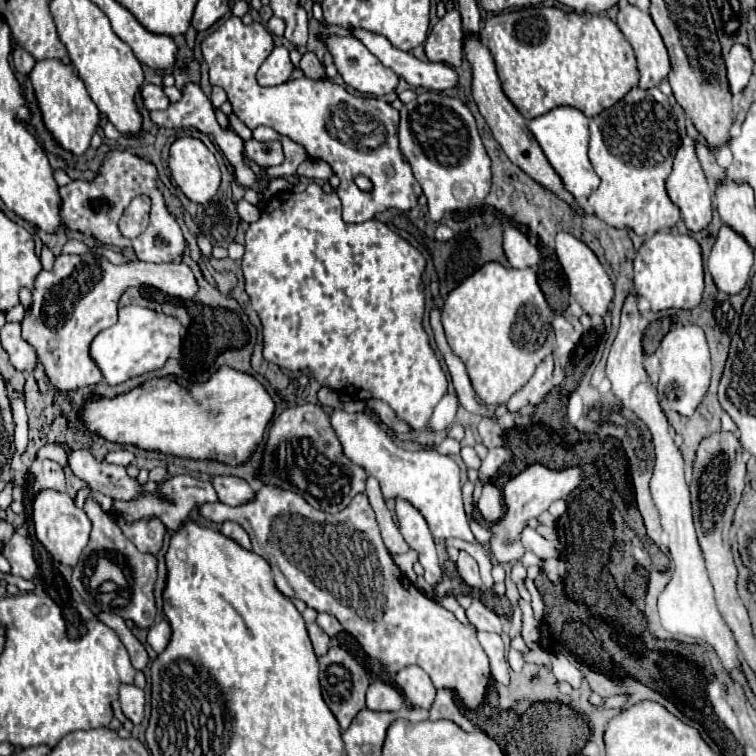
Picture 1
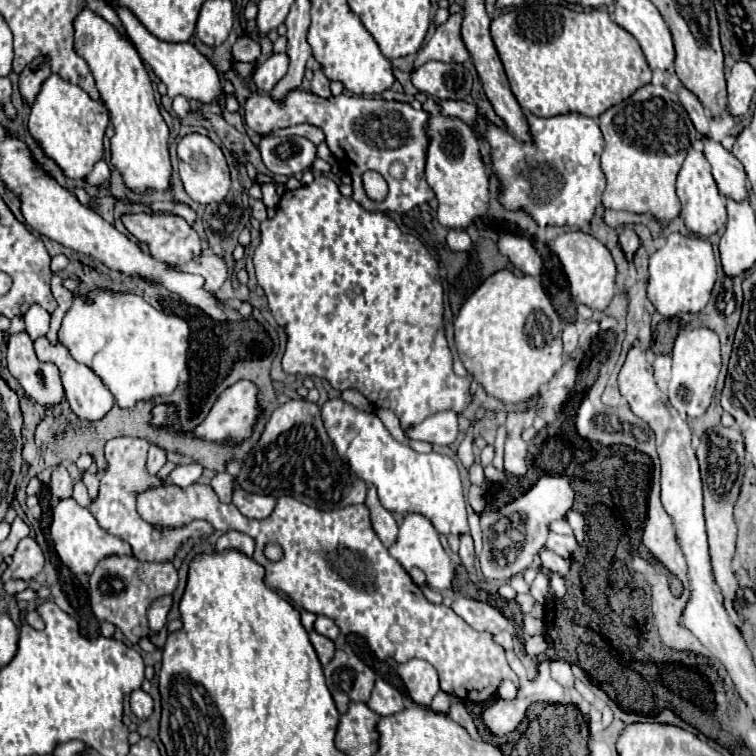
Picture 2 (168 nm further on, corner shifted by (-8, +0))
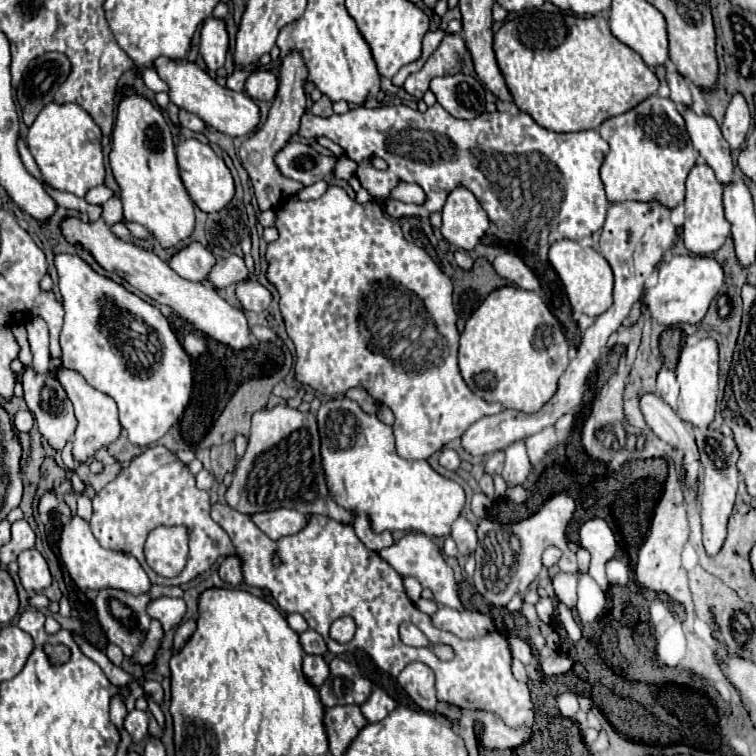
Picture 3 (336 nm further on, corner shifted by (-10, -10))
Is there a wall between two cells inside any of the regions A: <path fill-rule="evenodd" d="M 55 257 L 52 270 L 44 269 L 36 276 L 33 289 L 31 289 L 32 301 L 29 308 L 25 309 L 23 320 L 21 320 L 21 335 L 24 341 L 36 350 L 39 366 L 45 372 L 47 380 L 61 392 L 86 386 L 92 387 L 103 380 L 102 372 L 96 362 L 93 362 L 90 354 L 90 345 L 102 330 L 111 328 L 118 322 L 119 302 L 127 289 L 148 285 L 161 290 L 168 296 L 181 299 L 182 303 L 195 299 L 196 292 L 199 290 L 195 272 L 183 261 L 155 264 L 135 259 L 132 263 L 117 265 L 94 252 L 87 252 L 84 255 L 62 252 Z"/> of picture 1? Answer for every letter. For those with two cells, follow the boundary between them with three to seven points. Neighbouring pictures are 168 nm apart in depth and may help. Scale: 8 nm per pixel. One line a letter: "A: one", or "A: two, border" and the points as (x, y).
A: one

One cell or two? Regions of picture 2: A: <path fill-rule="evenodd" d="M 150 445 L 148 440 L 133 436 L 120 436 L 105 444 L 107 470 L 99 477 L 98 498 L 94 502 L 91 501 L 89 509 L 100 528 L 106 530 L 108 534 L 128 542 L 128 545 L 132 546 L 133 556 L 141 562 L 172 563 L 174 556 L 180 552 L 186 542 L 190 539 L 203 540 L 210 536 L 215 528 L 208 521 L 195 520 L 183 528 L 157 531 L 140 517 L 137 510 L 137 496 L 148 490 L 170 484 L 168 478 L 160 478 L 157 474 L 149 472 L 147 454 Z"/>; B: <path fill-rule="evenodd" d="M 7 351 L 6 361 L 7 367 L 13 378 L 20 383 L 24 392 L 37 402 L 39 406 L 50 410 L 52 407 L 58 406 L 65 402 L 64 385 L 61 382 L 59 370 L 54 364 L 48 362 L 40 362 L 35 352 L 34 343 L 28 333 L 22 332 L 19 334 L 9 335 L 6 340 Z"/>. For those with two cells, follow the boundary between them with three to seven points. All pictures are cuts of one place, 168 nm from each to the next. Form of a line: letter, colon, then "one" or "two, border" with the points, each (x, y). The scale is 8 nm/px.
A: one
B: one

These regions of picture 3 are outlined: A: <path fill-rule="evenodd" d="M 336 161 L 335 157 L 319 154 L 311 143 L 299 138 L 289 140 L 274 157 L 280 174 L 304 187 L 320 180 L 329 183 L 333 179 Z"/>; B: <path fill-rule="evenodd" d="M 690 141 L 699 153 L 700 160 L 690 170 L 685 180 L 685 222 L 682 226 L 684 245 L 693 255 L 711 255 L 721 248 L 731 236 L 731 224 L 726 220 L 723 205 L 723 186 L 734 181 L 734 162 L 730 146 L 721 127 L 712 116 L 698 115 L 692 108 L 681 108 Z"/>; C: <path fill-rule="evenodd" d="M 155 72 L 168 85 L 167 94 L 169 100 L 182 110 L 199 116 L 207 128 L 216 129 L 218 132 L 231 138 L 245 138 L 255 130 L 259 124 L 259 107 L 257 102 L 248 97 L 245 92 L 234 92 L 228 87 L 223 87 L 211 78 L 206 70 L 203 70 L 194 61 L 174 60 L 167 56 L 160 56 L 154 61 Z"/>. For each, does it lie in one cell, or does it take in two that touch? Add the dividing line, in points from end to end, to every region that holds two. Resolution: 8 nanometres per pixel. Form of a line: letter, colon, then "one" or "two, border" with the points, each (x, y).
A: one
B: two, border (701, 161), (711, 169), (715, 177), (723, 185)
C: one

